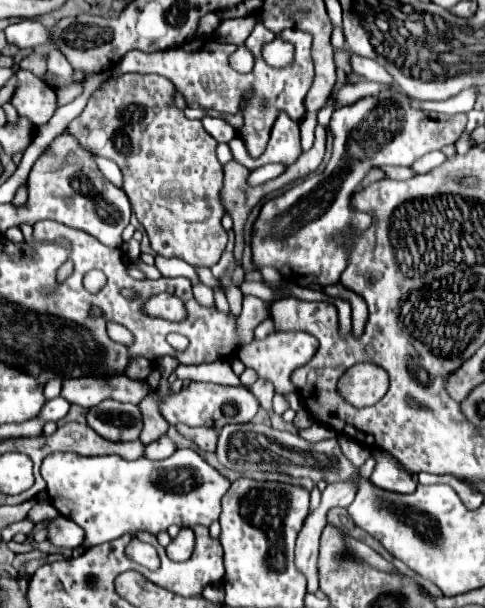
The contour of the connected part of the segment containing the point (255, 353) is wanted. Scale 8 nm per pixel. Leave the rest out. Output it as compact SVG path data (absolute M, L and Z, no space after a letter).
M274 332L264 340L254 340L252 344L238 348L238 356L246 368L254 368L260 378L270 380L276 392L286 394L296 390L294 384L290 382L290 374L298 366L304 366L316 354L316 348L318 348L318 340L306 332Z

